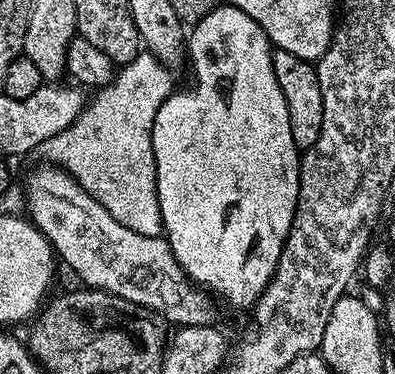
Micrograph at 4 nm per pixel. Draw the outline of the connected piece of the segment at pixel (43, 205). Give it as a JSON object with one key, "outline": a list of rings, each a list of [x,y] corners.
{"outline":[[[40,162],[40,165],[28,176],[28,181],[22,184],[22,200],[26,205],[27,215],[36,228],[48,239],[61,261],[64,260],[76,271],[81,285],[97,288],[103,292],[114,294],[118,298],[126,298],[148,312],[155,312],[161,321],[172,326],[189,328],[199,324],[211,325],[212,315],[216,308],[213,297],[205,289],[195,285],[189,280],[182,266],[174,258],[167,239],[163,235],[147,236],[138,234],[138,230],[130,230],[102,206],[85,190],[72,175],[60,168],[57,164]]]}

